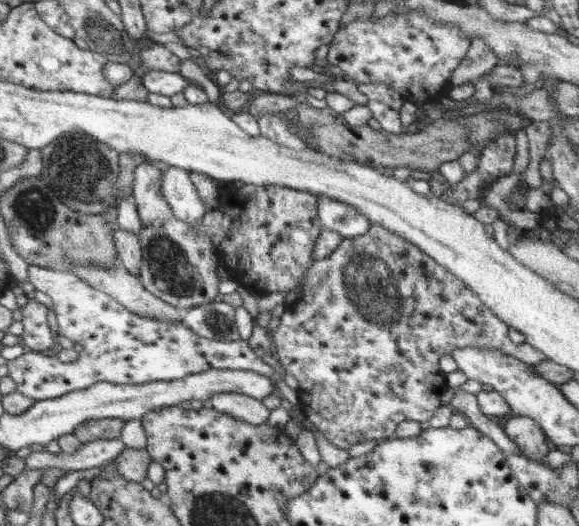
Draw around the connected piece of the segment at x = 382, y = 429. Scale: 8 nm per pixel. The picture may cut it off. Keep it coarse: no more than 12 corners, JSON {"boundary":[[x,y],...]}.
{"boundary":[[371,224],[303,275],[270,335],[348,451],[429,421],[439,362],[528,365],[460,278]]}

